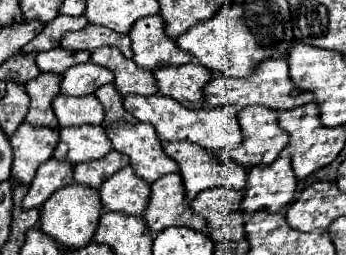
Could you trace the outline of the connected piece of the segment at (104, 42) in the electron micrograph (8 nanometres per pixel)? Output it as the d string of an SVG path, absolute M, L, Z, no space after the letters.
M90 23L80 31L66 33L62 37L60 47L68 51L94 51L98 47L118 47L124 57L128 59L132 57L128 35L114 35L114 31L110 31L108 27L90 25Z

